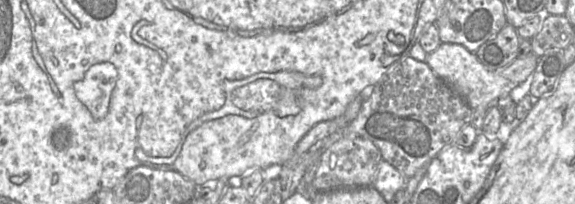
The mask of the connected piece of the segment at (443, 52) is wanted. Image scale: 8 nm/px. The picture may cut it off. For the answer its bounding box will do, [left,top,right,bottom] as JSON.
[425,43,538,110]

